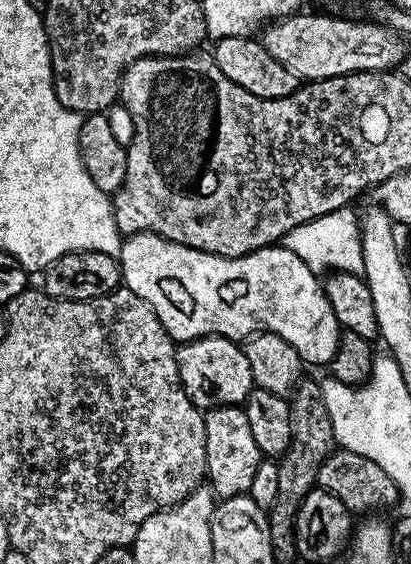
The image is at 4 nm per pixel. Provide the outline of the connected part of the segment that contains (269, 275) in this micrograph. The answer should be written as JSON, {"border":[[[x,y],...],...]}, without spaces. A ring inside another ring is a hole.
{"border":[[[131,234],[122,241],[119,261],[124,289],[135,292],[135,296],[142,298],[153,309],[155,316],[159,316],[159,324],[163,324],[163,328],[169,333],[169,337],[173,339],[174,343],[190,342],[196,338],[205,338],[208,334],[218,334],[234,340],[245,340],[254,334],[264,332],[266,334],[278,334],[283,340],[287,340],[287,344],[291,344],[295,348],[295,352],[299,352],[302,363],[309,365],[310,362],[313,366],[321,366],[324,362],[326,365],[333,361],[343,331],[341,325],[337,323],[337,317],[331,308],[331,304],[327,300],[325,287],[319,281],[318,275],[313,273],[299,256],[295,256],[295,253],[286,250],[281,244],[265,246],[262,250],[256,250],[247,256],[224,258],[207,252],[199,252],[195,248],[187,248],[183,244],[175,244],[157,234]]]}

